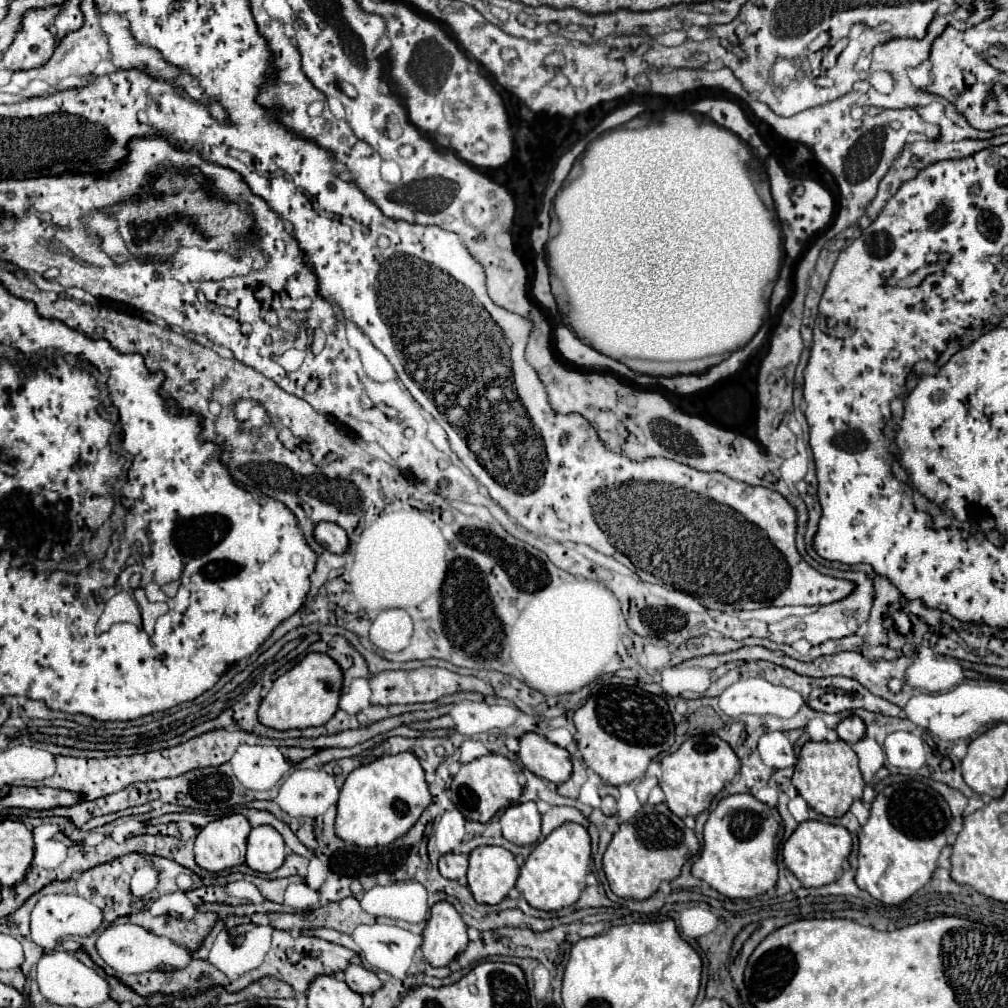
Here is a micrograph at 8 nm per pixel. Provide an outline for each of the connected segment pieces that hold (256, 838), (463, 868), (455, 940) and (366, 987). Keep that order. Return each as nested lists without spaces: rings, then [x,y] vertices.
[[[257,826],[247,840],[247,866],[255,872],[273,872],[285,862],[285,840],[269,826]]]
[[[443,854],[439,858],[439,870],[445,878],[459,880],[467,874],[467,854]]]
[[[447,900],[433,904],[431,918],[423,930],[423,956],[431,966],[447,966],[467,948],[467,926]]]
[[[351,964],[345,970],[345,982],[351,990],[355,990],[359,994],[373,994],[375,990],[379,990],[383,986],[381,978],[375,972],[363,968],[361,964]]]

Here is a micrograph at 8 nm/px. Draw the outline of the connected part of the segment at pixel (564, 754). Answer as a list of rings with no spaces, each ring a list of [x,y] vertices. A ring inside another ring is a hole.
[[[535,732],[523,734],[519,738],[519,760],[535,776],[555,784],[563,784],[571,776],[569,752]]]

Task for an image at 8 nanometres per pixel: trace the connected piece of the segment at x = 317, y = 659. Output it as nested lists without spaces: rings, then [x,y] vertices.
[[[309,652],[299,664],[295,664],[289,672],[273,682],[273,688],[259,706],[259,722],[277,730],[321,726],[339,710],[341,690],[341,666],[331,656],[325,656],[321,652]]]

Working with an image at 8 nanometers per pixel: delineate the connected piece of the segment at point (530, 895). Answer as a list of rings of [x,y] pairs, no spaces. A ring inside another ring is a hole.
[[[567,822],[555,828],[543,842],[539,842],[525,860],[517,878],[517,890],[525,900],[539,910],[561,910],[579,900],[585,890],[585,878],[591,862],[591,836],[587,828]]]

